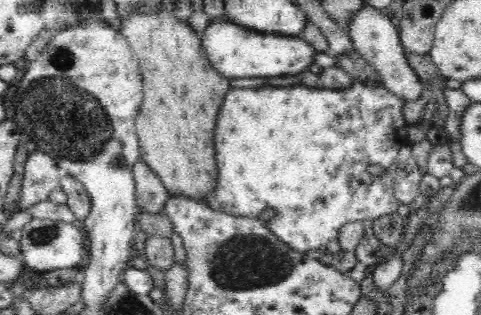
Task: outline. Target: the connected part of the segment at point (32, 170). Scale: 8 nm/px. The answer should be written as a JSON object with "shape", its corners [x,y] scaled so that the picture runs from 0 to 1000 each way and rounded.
{"shape":[[[89,479],[60,489],[52,514],[46,610],[40,629],[44,667],[56,667],[81,641],[94,638],[123,594],[129,546],[112,508]]]}

